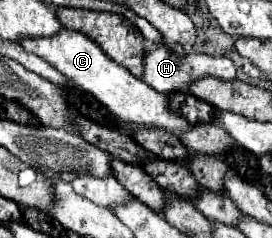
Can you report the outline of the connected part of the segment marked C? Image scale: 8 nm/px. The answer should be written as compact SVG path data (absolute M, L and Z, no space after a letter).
M62 29L54 37L22 37L18 41L28 53L34 53L48 61L52 67L56 67L64 77L68 77L72 83L82 87L86 93L90 93L96 101L100 101L114 117L128 123L132 129L138 127L160 127L174 135L190 129L190 123L180 115L168 109L168 95L154 91L148 87L142 79L136 79L130 71L114 63L96 41L86 37L80 31Z

